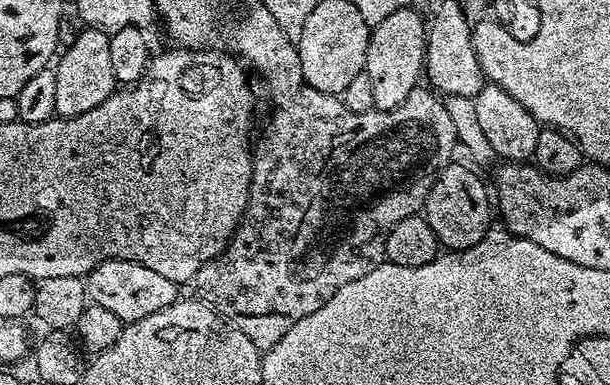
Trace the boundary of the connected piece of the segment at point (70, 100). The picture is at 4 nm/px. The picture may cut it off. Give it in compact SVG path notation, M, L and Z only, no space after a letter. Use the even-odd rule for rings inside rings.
M87 25L82 29L84 31L67 48L62 48L53 67L57 77L55 114L60 119L77 117L81 113L89 113L89 109L97 109L97 105L101 105L101 101L105 101L105 97L109 97L117 89L109 54L110 34L96 26Z

